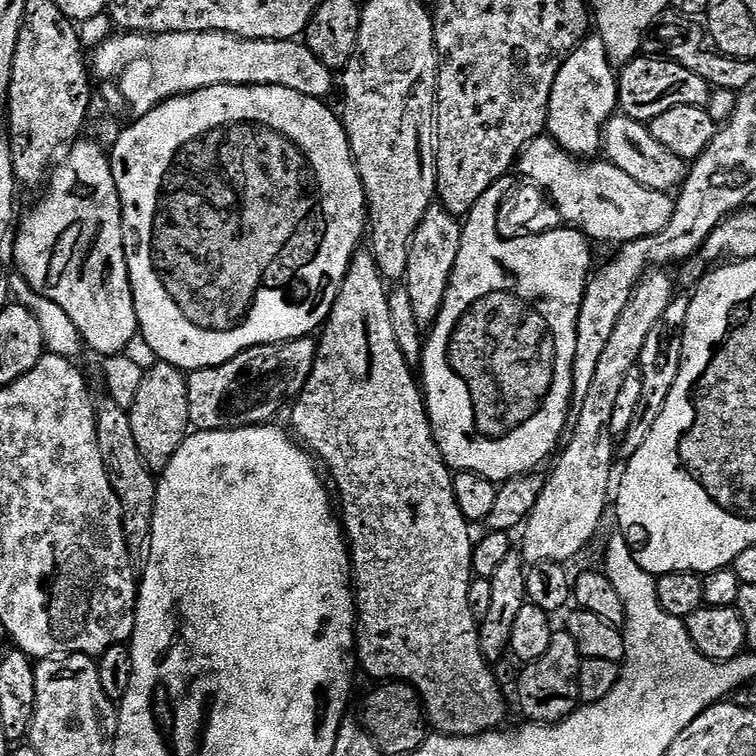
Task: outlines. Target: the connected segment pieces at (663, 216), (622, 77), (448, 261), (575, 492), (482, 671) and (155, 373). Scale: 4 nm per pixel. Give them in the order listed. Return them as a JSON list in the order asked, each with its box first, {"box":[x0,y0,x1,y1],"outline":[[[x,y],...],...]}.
[{"box":[518,134,676,246],"outline":[[[547,134],[539,136],[524,147],[518,161],[518,172],[521,172],[524,180],[540,180],[544,188],[552,188],[550,200],[554,206],[558,206],[559,212],[564,212],[564,216],[568,216],[568,226],[577,228],[592,242],[601,240],[604,244],[619,246],[628,244],[631,240],[653,236],[668,225],[676,209],[676,201],[669,193],[650,190],[634,182],[634,178],[629,178],[625,172],[618,170],[618,166],[609,164],[607,159],[572,156]]]},{"box":[616,54,713,122],"outline":[[[643,54],[619,69],[616,85],[619,111],[630,118],[645,122],[658,118],[658,114],[666,114],[666,110],[674,110],[674,106],[707,108],[713,89],[706,78],[694,74],[694,70],[686,70],[686,66],[678,66],[678,62],[673,60]]]},{"box":[404,206,463,330],"outline":[[[439,206],[428,208],[422,222],[418,222],[418,230],[414,230],[414,238],[408,247],[410,262],[406,262],[404,280],[414,315],[418,318],[418,326],[422,330],[431,329],[442,310],[442,302],[446,298],[454,262],[458,262],[458,250],[462,246],[463,233],[461,221]]]},{"box":[522,270,674,565],"outline":[[[652,270],[645,275],[634,290],[626,310],[622,310],[622,318],[618,318],[618,326],[614,326],[610,342],[606,342],[606,351],[598,361],[598,371],[595,372],[594,383],[586,394],[586,402],[582,402],[582,410],[575,413],[574,423],[567,437],[568,445],[566,440],[563,445],[564,453],[562,448],[555,457],[556,465],[553,466],[552,473],[546,476],[538,502],[522,525],[522,555],[529,565],[538,562],[559,564],[574,559],[595,538],[596,531],[604,520],[604,511],[607,508],[609,511],[610,489],[614,484],[614,437],[610,418],[614,418],[614,405],[622,391],[622,382],[626,382],[626,374],[630,374],[630,370],[639,365],[642,346],[646,343],[650,329],[657,324],[658,318],[662,318],[666,306],[670,306],[674,298],[672,280],[664,272],[667,271]]]},{"box":[291,250,508,736],"outline":[[[357,250],[352,255],[352,261],[346,270],[346,278],[338,290],[338,298],[319,333],[314,370],[299,400],[291,405],[293,428],[291,431],[295,439],[323,465],[326,472],[326,467],[328,467],[327,475],[330,477],[334,492],[334,487],[336,487],[338,512],[342,517],[344,534],[352,554],[352,578],[356,598],[356,654],[362,672],[364,668],[365,674],[373,676],[376,682],[403,682],[410,685],[420,695],[427,723],[431,727],[433,724],[436,727],[433,729],[437,733],[446,736],[480,736],[483,732],[499,729],[503,725],[500,723],[503,722],[508,708],[504,705],[505,689],[500,687],[495,671],[490,667],[480,649],[478,622],[474,614],[470,614],[470,586],[474,579],[472,575],[474,535],[472,536],[471,530],[468,529],[471,528],[470,521],[464,517],[462,510],[458,510],[458,498],[454,498],[454,486],[452,485],[454,472],[448,467],[440,452],[440,447],[436,445],[432,424],[428,421],[428,406],[424,402],[421,385],[417,377],[416,380],[412,377],[413,365],[406,362],[397,340],[394,339],[394,326],[390,326],[388,293],[389,289],[386,287],[384,275],[378,270],[371,251]]]},{"box":[128,362,190,469],"outline":[[[163,362],[147,369],[133,406],[128,410],[128,417],[130,427],[134,429],[134,442],[138,442],[138,454],[142,454],[149,468],[164,469],[190,432],[187,375],[173,364]]]}]

